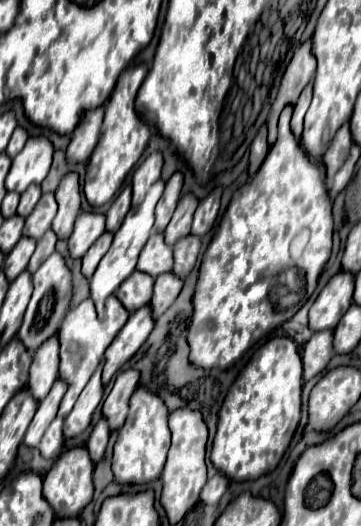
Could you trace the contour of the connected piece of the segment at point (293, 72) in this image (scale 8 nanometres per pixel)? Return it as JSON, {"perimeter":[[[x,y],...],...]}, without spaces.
{"perimeter":[[[308,39],[296,49],[296,53],[294,53],[294,57],[292,57],[290,65],[286,67],[284,77],[280,81],[276,101],[272,103],[268,123],[266,123],[268,125],[268,143],[270,145],[276,141],[276,127],[278,127],[280,111],[284,109],[284,105],[288,105],[288,103],[294,105],[296,103],[300,91],[312,79],[314,71],[316,71],[316,59],[312,55],[312,41]]]}

